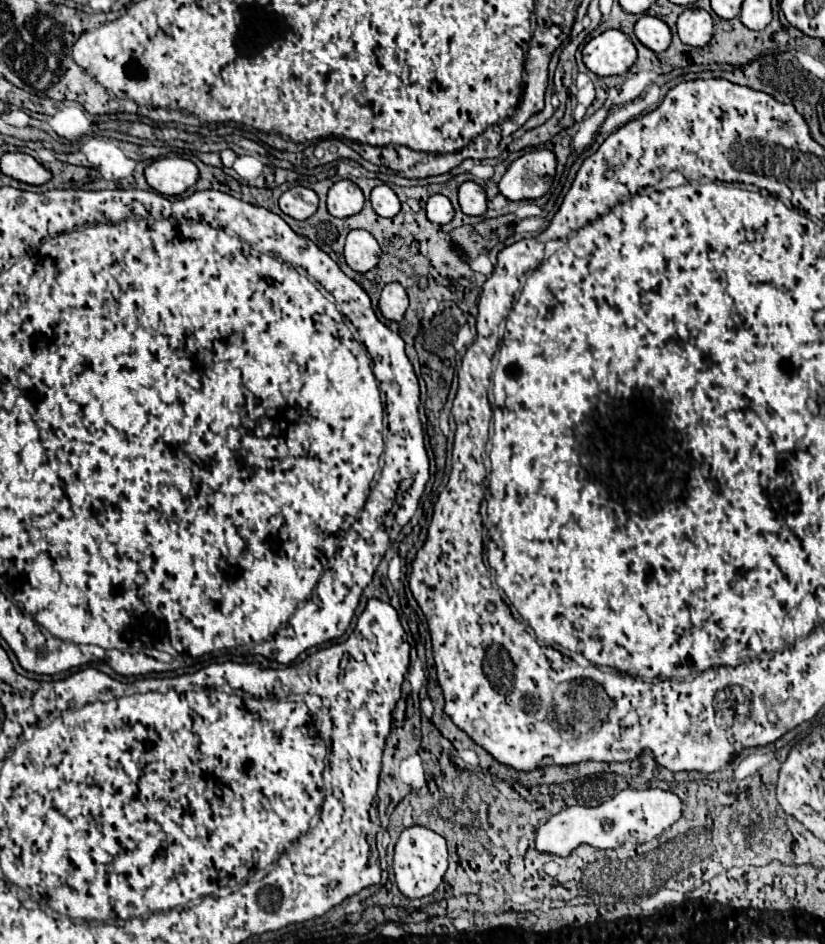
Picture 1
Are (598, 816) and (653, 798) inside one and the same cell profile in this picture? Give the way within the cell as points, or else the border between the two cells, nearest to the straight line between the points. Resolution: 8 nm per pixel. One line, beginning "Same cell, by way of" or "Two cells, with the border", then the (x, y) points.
Same cell, by way of (610, 811), (625, 805)

